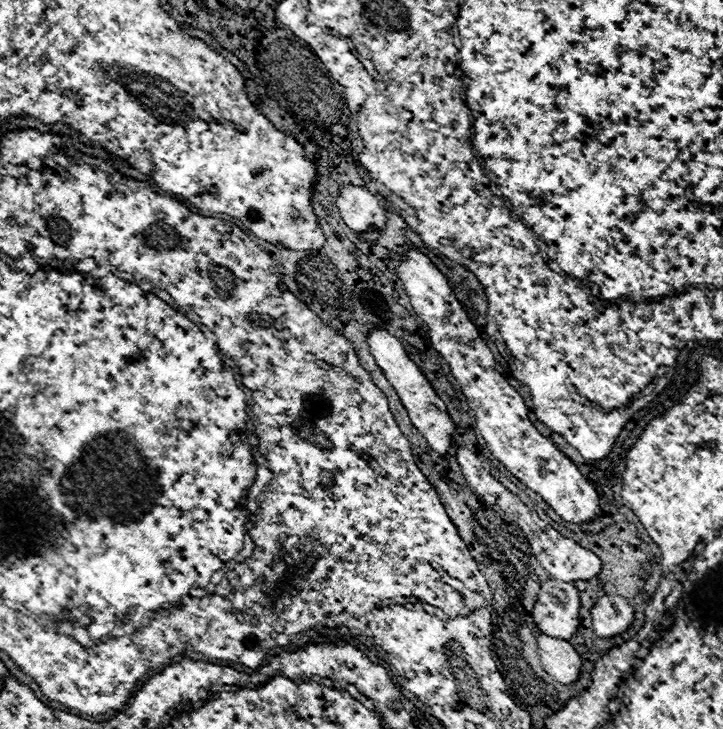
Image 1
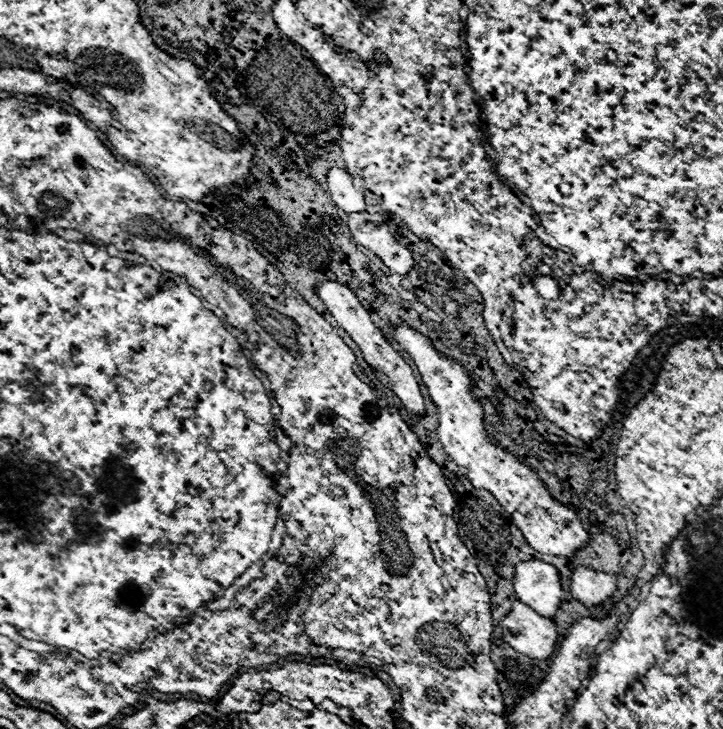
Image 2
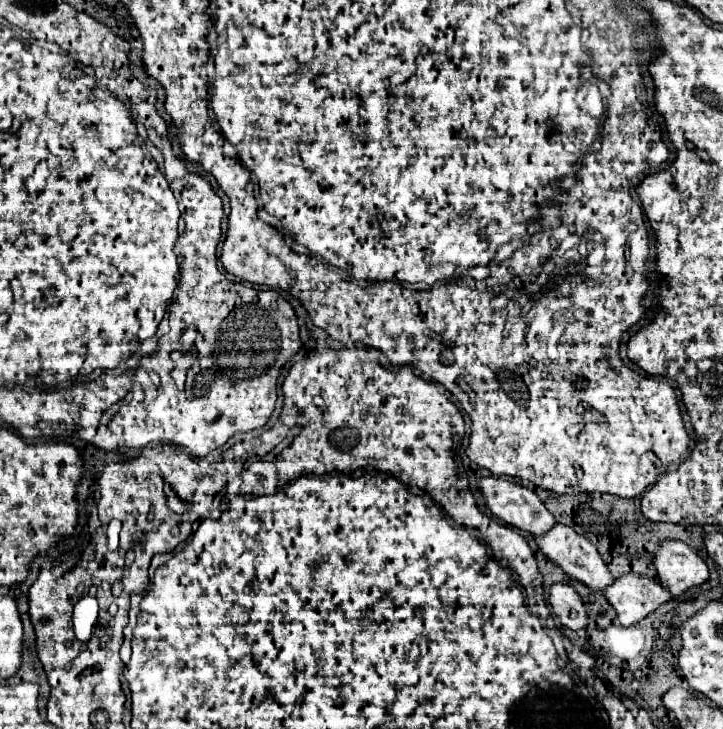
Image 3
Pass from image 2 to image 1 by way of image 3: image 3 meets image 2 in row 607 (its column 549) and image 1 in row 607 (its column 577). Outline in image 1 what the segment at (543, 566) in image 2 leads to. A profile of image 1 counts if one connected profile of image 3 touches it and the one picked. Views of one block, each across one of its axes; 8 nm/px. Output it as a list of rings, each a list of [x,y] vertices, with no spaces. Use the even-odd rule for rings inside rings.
[[[546,580],[540,584],[532,618],[536,626],[556,638],[570,640],[580,622],[580,598],[574,584]]]

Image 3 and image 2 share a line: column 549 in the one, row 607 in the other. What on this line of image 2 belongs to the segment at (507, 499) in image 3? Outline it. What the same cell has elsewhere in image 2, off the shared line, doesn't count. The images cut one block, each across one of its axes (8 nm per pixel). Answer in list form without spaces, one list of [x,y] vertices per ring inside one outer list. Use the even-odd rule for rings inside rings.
[[[520,600],[512,602],[512,610],[500,620],[500,628],[504,640],[514,650],[534,660],[548,658],[558,640],[556,624]]]

